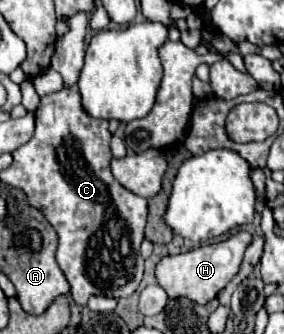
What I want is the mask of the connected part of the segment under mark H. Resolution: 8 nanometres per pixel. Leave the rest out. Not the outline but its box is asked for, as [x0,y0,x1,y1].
[155,231,253,303]

